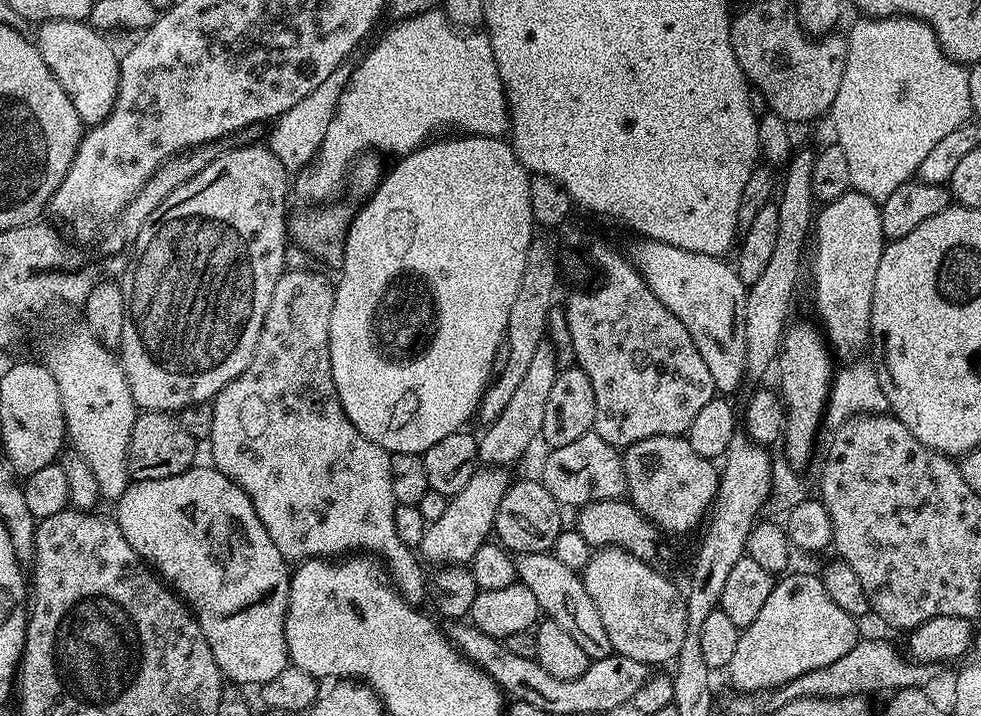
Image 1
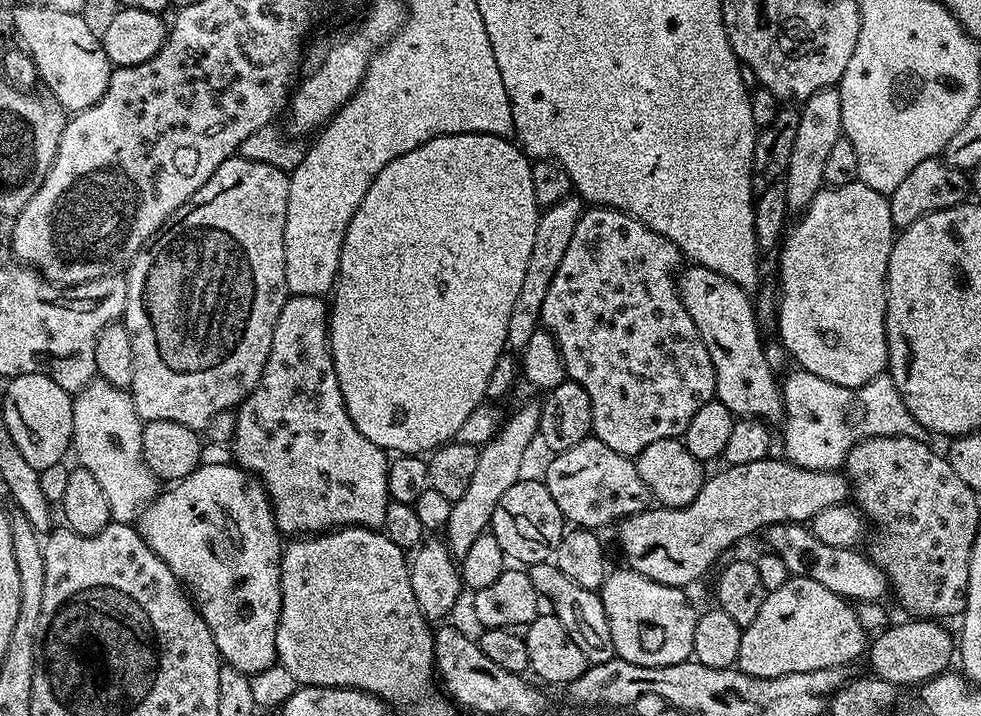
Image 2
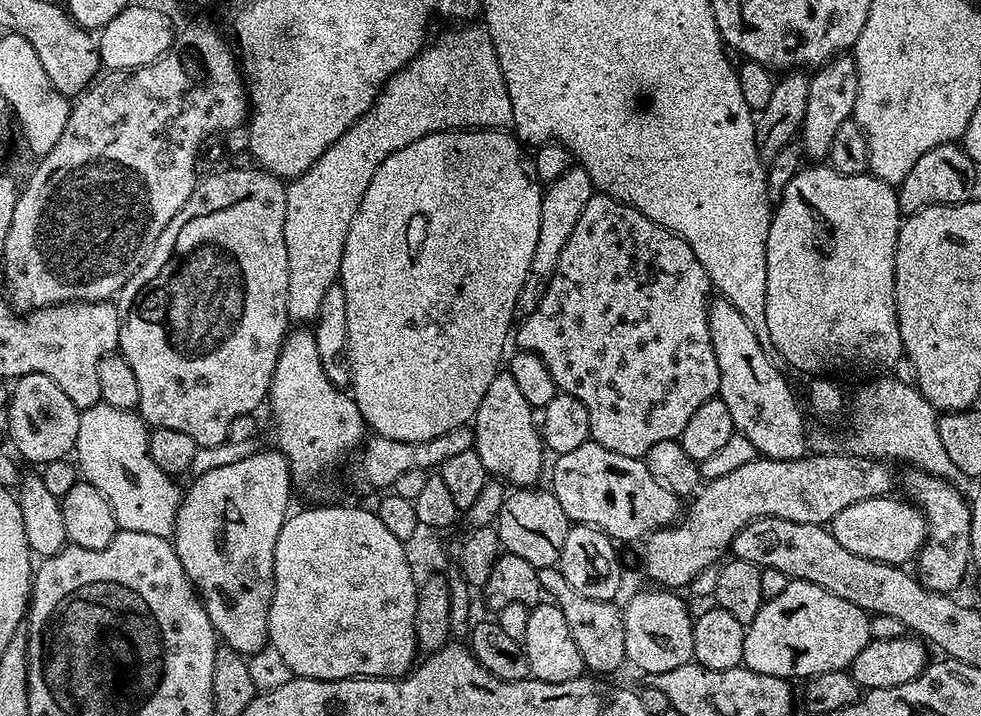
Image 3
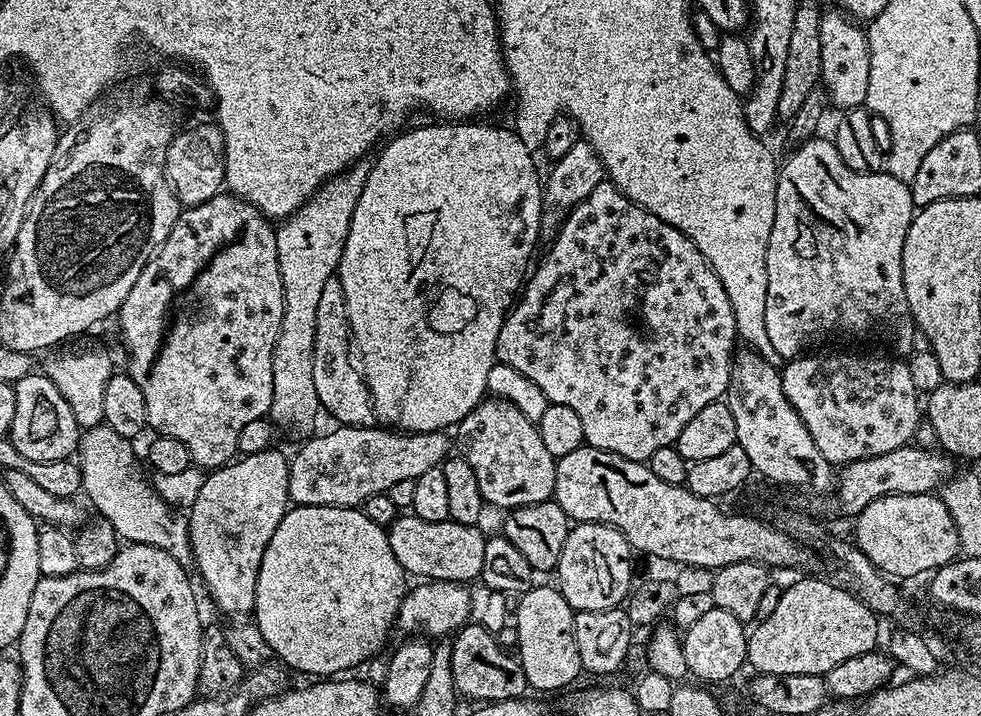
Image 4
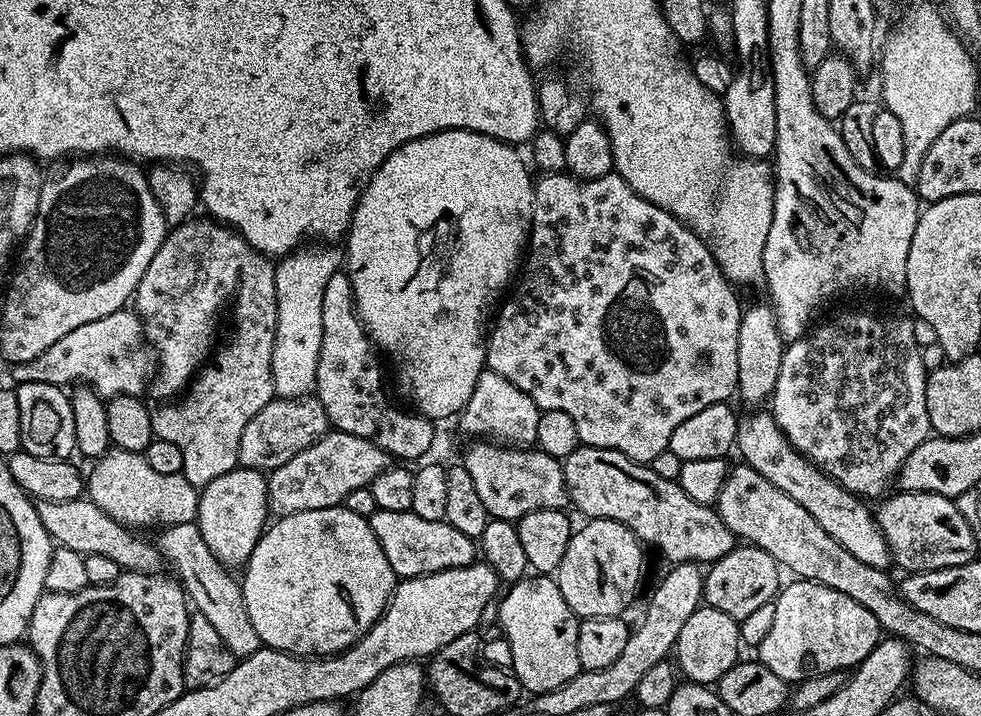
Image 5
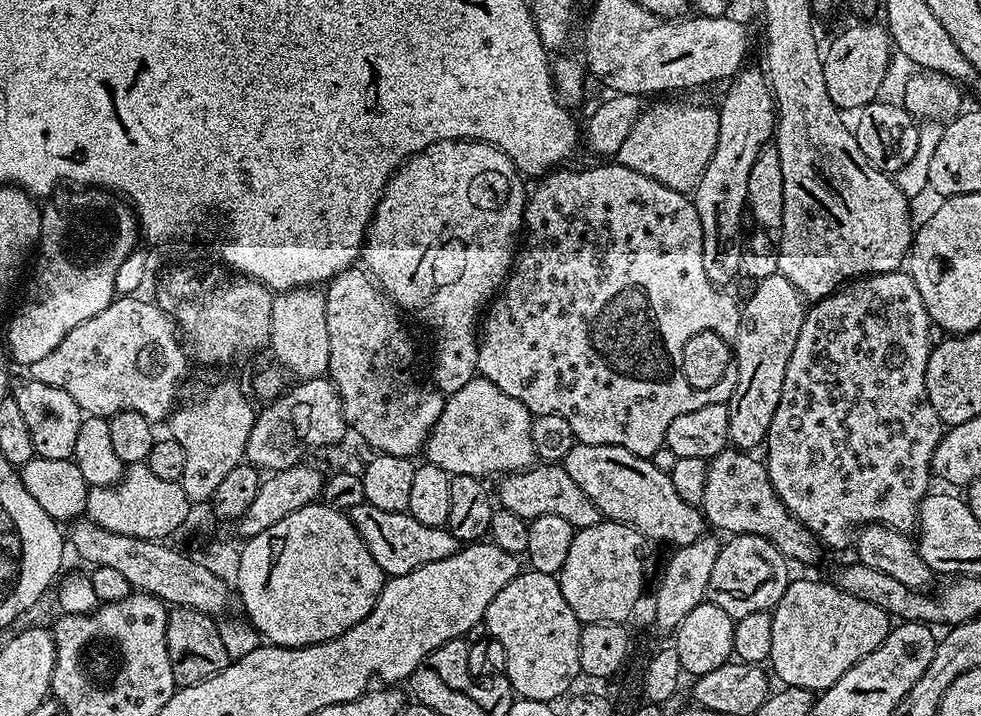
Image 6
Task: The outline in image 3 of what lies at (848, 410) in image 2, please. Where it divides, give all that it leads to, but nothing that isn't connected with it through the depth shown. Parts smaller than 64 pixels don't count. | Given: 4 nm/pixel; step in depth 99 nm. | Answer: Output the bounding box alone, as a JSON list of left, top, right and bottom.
[847,374,965,485]

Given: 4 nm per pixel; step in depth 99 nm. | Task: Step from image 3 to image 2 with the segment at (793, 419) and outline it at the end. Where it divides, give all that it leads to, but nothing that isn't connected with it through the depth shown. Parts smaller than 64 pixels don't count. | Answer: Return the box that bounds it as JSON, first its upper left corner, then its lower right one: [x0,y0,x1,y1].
[678,264,784,425]

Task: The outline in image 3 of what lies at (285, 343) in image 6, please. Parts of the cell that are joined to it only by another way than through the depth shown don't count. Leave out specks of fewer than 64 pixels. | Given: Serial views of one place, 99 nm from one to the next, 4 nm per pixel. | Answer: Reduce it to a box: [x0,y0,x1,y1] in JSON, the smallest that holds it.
[284,26,512,321]

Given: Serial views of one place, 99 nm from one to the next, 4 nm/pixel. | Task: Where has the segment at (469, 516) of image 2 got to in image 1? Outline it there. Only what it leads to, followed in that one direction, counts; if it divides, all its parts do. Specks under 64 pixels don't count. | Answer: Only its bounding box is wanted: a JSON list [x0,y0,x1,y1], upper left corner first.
[477,338,558,467]

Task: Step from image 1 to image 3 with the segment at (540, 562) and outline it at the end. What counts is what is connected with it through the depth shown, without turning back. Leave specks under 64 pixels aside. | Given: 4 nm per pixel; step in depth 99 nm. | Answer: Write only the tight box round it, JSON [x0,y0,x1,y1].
[539,567,626,674]

